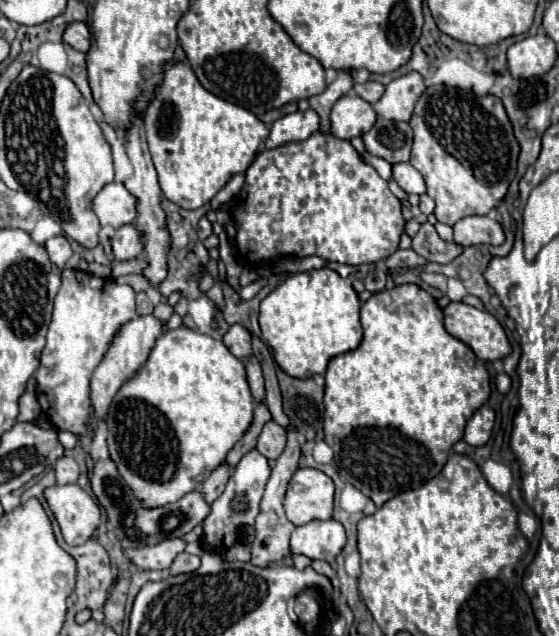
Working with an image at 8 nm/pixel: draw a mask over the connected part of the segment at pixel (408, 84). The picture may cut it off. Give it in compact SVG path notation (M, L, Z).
M407 73L399 79L393 79L383 97L373 105L377 117L391 121L411 121L413 107L421 93L425 91L423 77L419 73Z

